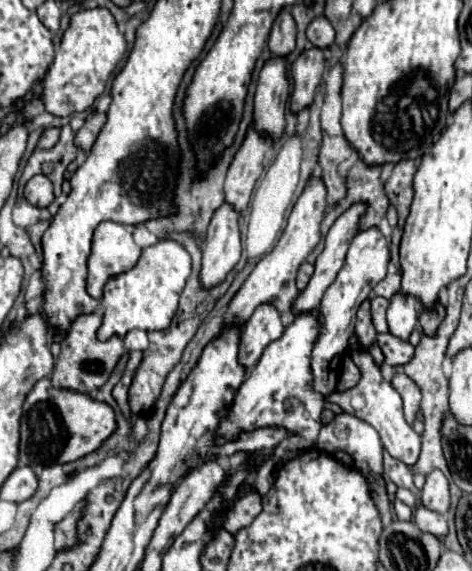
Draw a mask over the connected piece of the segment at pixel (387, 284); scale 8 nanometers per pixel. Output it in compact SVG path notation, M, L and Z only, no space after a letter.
M391 262L388 266L388 273L386 277L374 287L374 293L380 295L380 297L386 297L390 299L396 291L399 291L401 285L401 266L397 268L391 265Z

